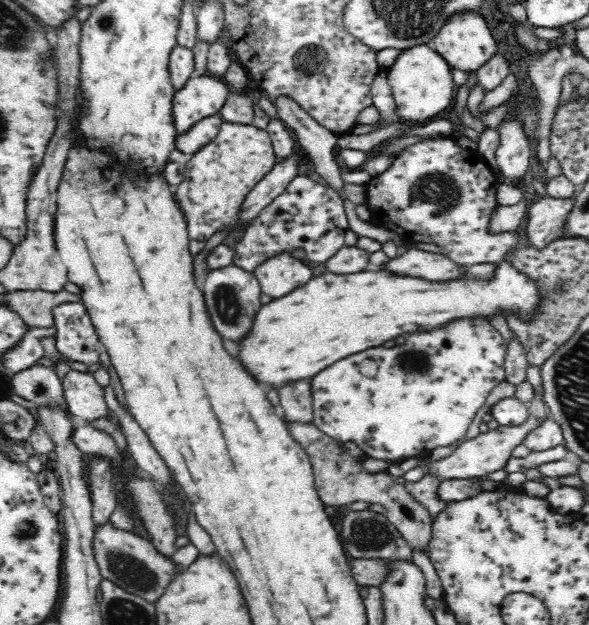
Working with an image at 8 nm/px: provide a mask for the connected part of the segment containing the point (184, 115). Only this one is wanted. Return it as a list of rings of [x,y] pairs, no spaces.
[[[208,73],[190,77],[186,86],[174,94],[172,113],[178,133],[186,132],[194,124],[218,114],[232,90],[223,76]]]

